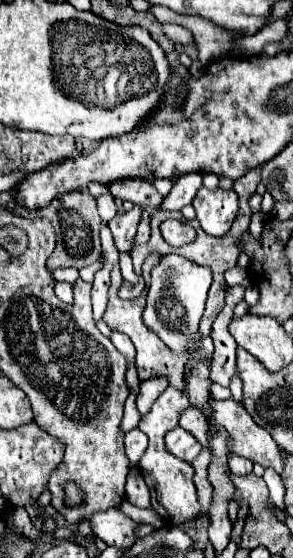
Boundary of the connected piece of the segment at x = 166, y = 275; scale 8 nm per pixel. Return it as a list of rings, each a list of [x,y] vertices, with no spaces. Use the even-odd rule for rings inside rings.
[[[161,256],[159,264],[151,270],[151,286],[147,292],[147,304],[143,310],[143,322],[149,326],[171,352],[187,354],[187,362],[195,358],[203,336],[199,334],[199,320],[205,310],[207,292],[211,286],[211,272],[205,266],[193,264],[183,256]],[[163,290],[163,294],[159,294]]]

